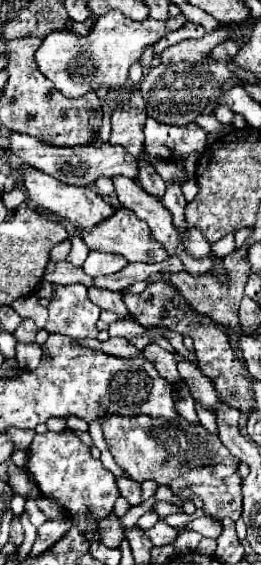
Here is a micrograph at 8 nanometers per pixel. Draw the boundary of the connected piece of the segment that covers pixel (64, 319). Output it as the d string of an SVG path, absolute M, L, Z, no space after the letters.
M81 283L53 285L47 311L47 333L61 333L75 339L95 339L99 335L97 319L101 309L87 299L87 287Z

